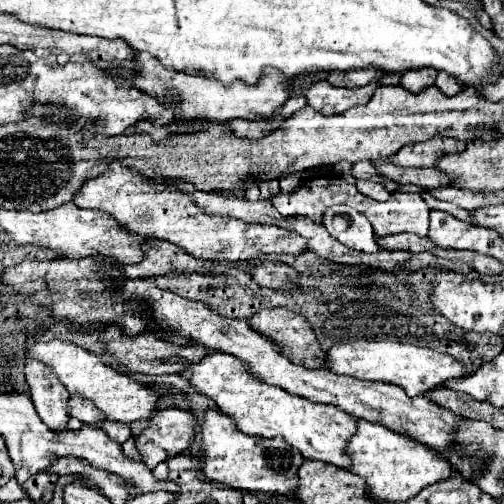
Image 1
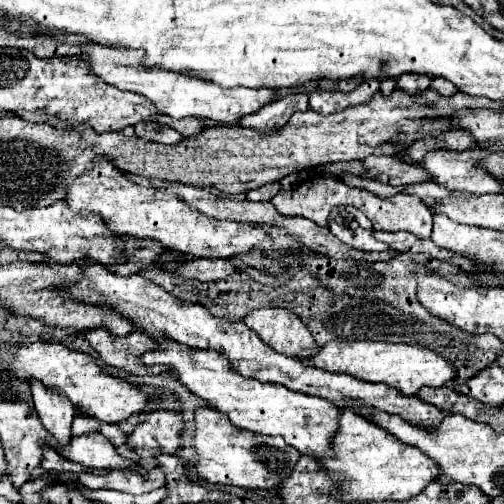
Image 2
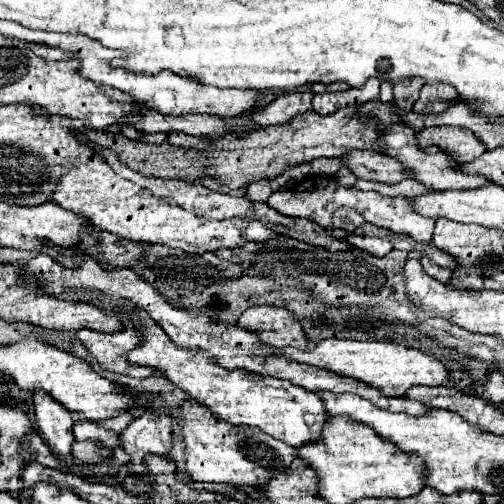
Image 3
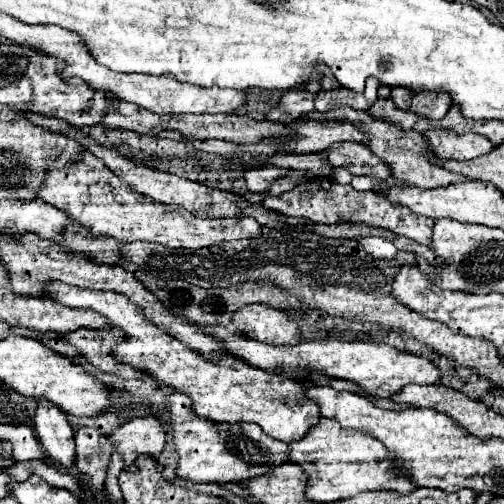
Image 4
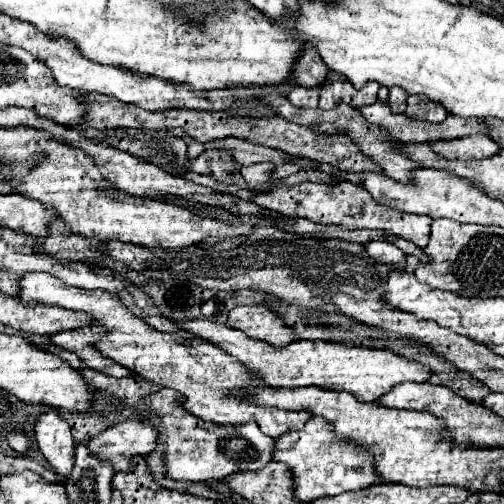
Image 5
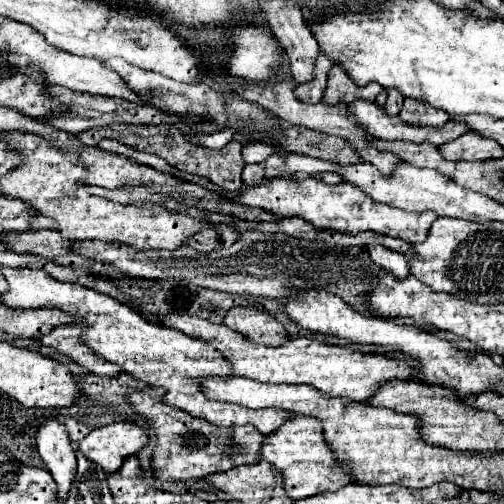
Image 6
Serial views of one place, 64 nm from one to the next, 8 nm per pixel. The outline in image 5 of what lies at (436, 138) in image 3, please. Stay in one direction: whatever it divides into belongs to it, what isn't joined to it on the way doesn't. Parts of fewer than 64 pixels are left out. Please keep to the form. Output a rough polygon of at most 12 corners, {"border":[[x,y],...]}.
{"border":[[486,136],[434,140],[432,150],[448,160],[488,158],[498,144]]}

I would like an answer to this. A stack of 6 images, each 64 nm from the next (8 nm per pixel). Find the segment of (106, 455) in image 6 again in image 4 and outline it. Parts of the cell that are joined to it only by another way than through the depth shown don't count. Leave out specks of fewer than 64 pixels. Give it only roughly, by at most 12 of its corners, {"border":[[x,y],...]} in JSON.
{"border":[[154,416],[120,426],[110,442],[130,468],[140,454],[158,456],[166,424]]}

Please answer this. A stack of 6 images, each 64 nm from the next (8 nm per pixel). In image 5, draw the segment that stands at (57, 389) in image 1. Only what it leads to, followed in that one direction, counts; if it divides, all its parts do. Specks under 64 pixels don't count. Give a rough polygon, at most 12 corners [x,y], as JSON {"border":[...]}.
{"border":[[56,412],[40,414],[36,440],[54,472],[74,468],[74,438]]}

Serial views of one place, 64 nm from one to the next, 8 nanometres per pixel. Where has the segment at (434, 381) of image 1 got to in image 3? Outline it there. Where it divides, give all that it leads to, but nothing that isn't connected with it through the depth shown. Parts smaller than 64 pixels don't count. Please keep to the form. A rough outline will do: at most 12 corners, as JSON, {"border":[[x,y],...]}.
{"border":[[330,338],[274,352],[372,384],[386,396],[440,386],[432,354]]}

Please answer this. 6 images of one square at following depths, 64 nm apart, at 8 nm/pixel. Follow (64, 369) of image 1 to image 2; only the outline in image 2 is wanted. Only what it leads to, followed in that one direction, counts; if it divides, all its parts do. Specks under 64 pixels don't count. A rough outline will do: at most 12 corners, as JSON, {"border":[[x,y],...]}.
{"border":[[60,342],[22,346],[20,380],[60,388],[104,422],[142,414],[148,394]]}

